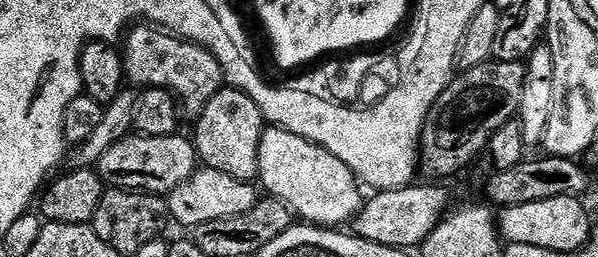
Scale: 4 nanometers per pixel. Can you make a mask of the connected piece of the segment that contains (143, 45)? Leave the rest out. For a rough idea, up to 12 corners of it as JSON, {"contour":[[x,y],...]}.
{"contour":[[152,25],[124,36],[123,75],[190,117],[226,86],[207,49]]}

